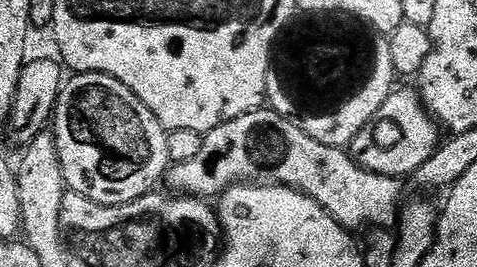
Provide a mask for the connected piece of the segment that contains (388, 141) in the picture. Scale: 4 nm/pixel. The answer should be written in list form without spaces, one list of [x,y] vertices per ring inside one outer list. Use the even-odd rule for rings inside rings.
[[[397,86],[387,98],[387,102],[379,106],[371,122],[367,122],[367,126],[363,126],[359,134],[355,134],[351,155],[359,166],[375,174],[409,178],[419,170],[419,166],[423,166],[423,162],[431,158],[431,154],[435,154],[442,140],[439,125],[433,119],[433,115],[425,109],[420,91],[413,86],[410,88]]]

